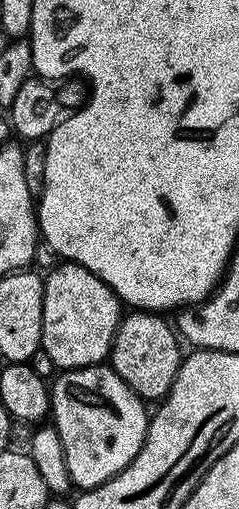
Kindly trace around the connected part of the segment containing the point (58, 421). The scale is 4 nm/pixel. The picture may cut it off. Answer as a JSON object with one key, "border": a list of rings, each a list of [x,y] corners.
{"border":[[[109,365],[62,371],[59,376],[58,380],[53,380],[50,389],[52,426],[60,433],[60,441],[64,441],[71,484],[82,491],[90,491],[116,477],[133,461],[136,453],[140,453],[148,433],[150,415],[142,396],[137,395]]]}

